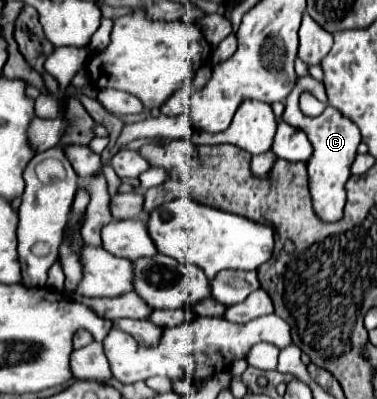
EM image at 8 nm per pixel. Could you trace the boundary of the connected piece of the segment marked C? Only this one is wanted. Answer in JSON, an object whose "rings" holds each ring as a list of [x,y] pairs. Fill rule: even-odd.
{"rings":[[[299,77],[299,83],[295,85],[295,89],[291,91],[291,95],[285,101],[285,110],[283,112],[283,121],[299,127],[301,131],[307,133],[309,141],[313,143],[315,152],[311,159],[307,162],[307,171],[309,171],[309,183],[311,183],[311,195],[313,195],[313,207],[317,211],[317,215],[321,219],[327,221],[337,221],[343,217],[343,207],[345,207],[345,191],[343,185],[345,181],[351,177],[351,165],[357,157],[357,147],[361,143],[361,133],[359,127],[355,123],[351,123],[349,117],[345,117],[341,111],[337,111],[335,107],[331,107],[327,103],[327,93],[325,93],[325,85],[313,77]],[[301,93],[311,93],[315,99],[323,101],[327,107],[321,115],[317,117],[309,117],[299,109],[299,97]]]}

